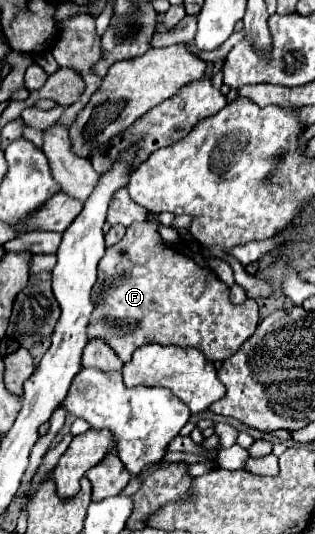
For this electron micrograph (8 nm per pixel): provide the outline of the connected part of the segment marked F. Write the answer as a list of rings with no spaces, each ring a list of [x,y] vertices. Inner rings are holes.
[[[156,216],[154,220],[134,222],[132,226],[128,226],[120,242],[106,248],[106,254],[98,264],[98,282],[92,290],[96,308],[88,326],[88,338],[106,338],[106,342],[114,348],[122,362],[130,362],[136,348],[152,342],[158,342],[162,346],[198,348],[210,362],[226,360],[254,334],[260,318],[258,304],[254,300],[244,300],[242,304],[234,306],[228,294],[230,290],[218,276],[210,274],[210,270],[198,266],[194,260],[164,246],[158,234]]]

